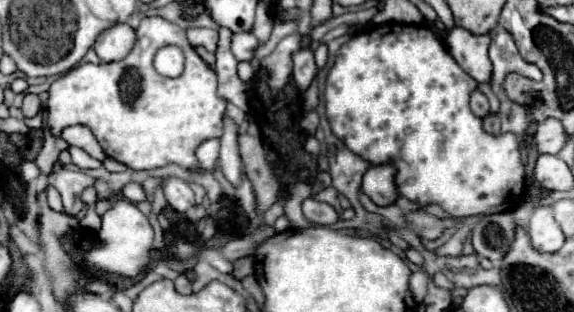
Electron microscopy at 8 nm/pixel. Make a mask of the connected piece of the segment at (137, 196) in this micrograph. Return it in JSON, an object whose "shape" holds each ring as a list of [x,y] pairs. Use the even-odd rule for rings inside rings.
{"shape":[[[131,182],[127,184],[120,192],[120,197],[125,197],[134,203],[144,201],[145,193],[139,183]]]}

